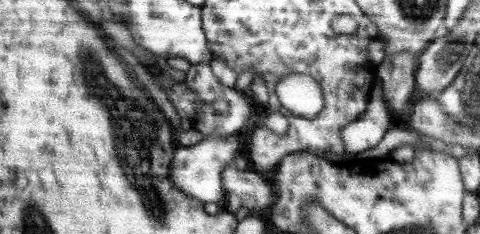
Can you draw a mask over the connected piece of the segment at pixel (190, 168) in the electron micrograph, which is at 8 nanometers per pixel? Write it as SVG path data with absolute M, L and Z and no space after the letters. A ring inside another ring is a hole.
M239 134L226 137L209 136L189 147L179 146L176 150L176 158L172 161L172 181L177 189L183 193L197 198L201 203L215 203L223 198L223 173L224 169L233 163L237 154L243 152L245 138Z

